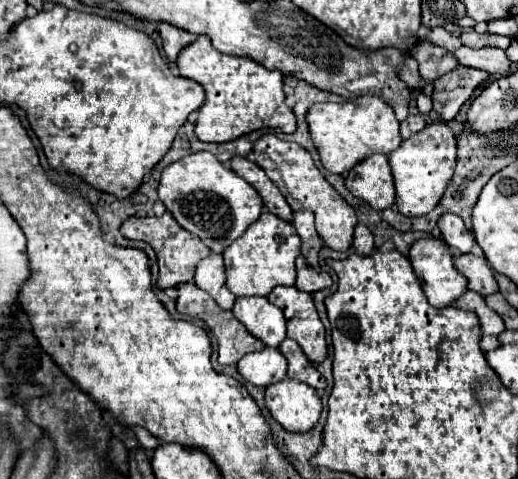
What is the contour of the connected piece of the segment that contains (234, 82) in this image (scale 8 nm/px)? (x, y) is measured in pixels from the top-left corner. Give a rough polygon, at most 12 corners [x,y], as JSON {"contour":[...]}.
{"contour":[[207,35],[179,73],[205,89],[195,135],[225,143],[295,131],[281,71],[219,53]]}

